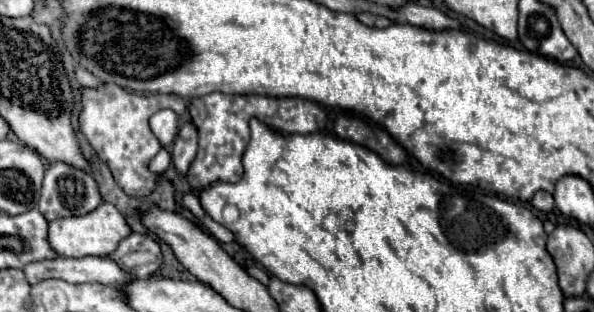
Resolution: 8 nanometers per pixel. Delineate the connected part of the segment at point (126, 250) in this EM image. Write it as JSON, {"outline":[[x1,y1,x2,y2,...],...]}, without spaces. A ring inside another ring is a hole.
{"outline":[[133,233,127,239,123,239,115,253,109,255,113,261,117,261,125,271,133,273,135,277,151,277,163,263,161,247,155,239,149,235]]}

